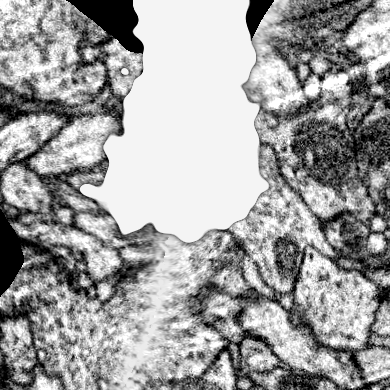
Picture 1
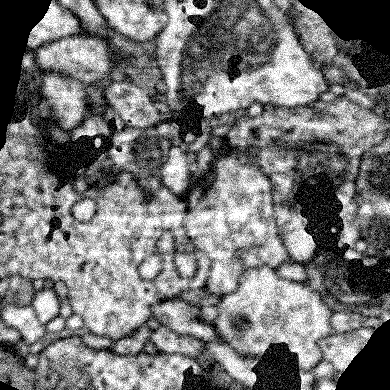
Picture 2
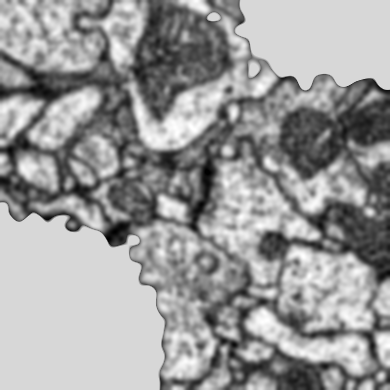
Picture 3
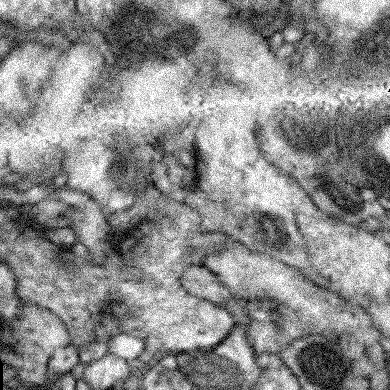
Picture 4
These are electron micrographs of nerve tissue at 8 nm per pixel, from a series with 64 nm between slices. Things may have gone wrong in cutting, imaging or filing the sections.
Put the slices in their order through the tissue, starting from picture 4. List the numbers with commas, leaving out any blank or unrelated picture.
4, 1, 3, 2

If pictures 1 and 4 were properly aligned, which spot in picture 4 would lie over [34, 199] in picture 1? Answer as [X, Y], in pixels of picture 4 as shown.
[39, 161]

